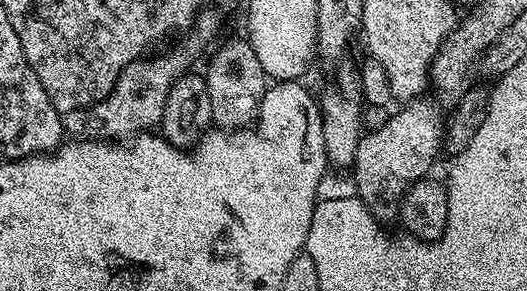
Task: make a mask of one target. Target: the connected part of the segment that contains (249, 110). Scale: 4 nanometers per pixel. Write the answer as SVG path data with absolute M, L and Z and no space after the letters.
M247 39L228 40L212 56L212 61L208 64L208 72L203 73L206 86L210 90L210 102L212 103L212 123L220 130L239 130L249 127L255 121L260 103L265 92L270 87L268 75L262 70L262 65L258 62L258 57L254 55L254 46L250 46Z

